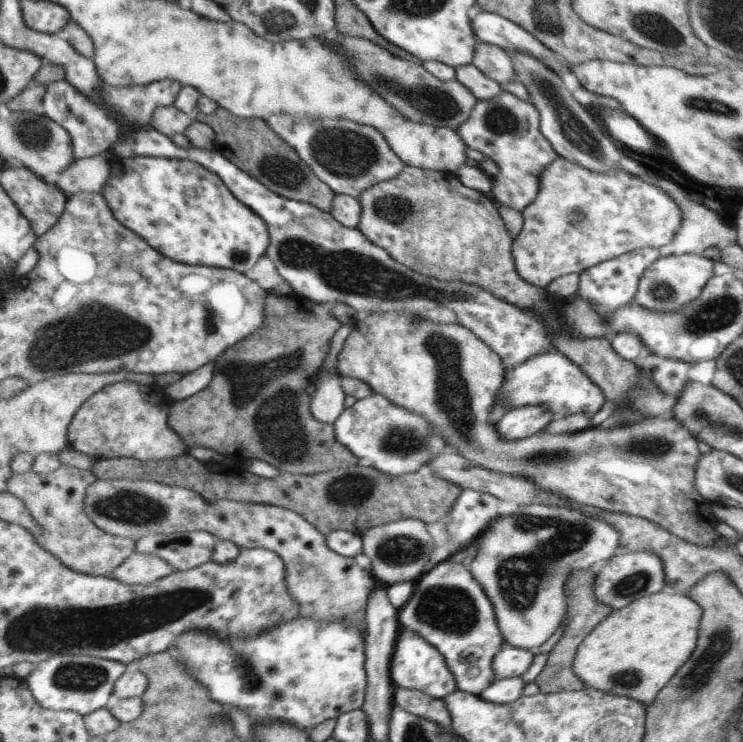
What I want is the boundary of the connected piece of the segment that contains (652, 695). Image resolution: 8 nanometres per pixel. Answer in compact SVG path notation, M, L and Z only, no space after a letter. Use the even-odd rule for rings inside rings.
M666 592L639 598L601 620L582 641L574 670L588 687L609 695L636 699L647 709L697 645L703 608L687 595Z

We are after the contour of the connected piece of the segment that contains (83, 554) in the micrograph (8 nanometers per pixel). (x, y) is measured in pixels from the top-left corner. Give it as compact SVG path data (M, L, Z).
M63 464L49 475L39 475L34 471L14 473L9 480L9 491L26 502L33 517L45 530L40 538L42 546L78 572L114 577L118 568L137 550L137 542L133 538L105 531L89 515L86 506L87 494L89 488L99 479L90 470Z

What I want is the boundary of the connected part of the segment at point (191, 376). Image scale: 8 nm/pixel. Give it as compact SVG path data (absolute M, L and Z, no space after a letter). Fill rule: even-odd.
M208 363L205 368L197 372L185 374L179 381L164 388L173 401L184 400L206 390L215 379L216 365Z

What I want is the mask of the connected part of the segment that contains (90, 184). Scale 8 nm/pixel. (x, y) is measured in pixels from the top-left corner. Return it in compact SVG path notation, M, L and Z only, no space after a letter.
M99 154L78 160L76 165L69 166L57 180L67 195L80 193L102 193L112 174L110 155Z

